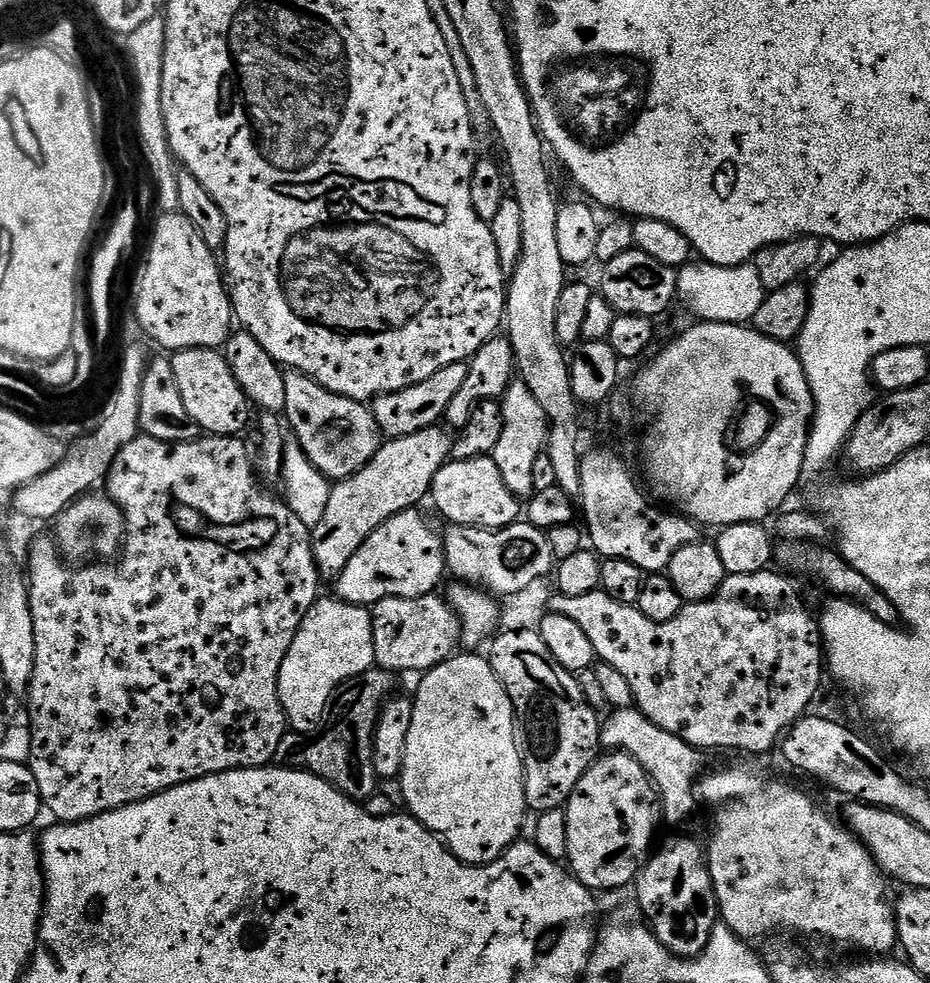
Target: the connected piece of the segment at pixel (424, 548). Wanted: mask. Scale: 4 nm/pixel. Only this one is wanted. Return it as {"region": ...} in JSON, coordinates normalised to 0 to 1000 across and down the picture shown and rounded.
{"region":[[[452,519],[429,521],[419,527],[389,555],[385,564],[372,572],[372,580],[360,587],[360,605],[374,614],[402,616],[415,608],[449,608],[470,601],[473,589],[480,586],[476,544],[452,522]]]}

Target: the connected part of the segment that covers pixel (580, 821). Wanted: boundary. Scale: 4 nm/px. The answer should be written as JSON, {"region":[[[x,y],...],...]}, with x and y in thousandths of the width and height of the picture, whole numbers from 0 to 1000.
{"region":[[[655,764],[626,787],[617,808],[611,813],[610,882],[622,897],[642,908],[671,903],[674,899],[676,902],[703,866],[709,838],[712,838],[712,827],[708,807],[695,783],[690,783],[677,767]]]}

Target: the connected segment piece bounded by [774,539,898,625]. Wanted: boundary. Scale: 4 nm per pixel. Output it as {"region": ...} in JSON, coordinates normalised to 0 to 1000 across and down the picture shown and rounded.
{"region":[[[844,548],[833,554],[832,570],[835,575],[840,574],[838,577],[844,583],[851,584],[853,587],[874,586],[877,590],[886,590],[887,600],[895,602],[890,604],[916,611],[923,617],[940,625],[940,629],[944,629],[949,635],[962,636],[966,628],[963,617],[959,615],[957,608],[953,608],[953,604],[948,604],[948,600],[944,600],[944,596],[940,596],[940,592],[935,592],[935,588],[931,588],[931,584],[923,584],[923,580],[918,580],[918,576],[914,576],[914,572],[910,572],[898,556],[890,558],[882,556],[886,555],[877,551]]]}

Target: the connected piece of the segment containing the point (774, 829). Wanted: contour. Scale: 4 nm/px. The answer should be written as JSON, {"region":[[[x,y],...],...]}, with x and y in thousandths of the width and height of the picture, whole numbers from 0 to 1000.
{"region":[[[791,777],[788,781],[774,781],[771,785],[762,784],[754,788],[751,795],[751,810],[754,815],[761,817],[766,825],[766,851],[759,855],[759,870],[766,900],[770,906],[770,923],[773,935],[797,956],[812,958],[820,952],[845,950],[841,948],[857,948],[860,952],[878,952],[882,956],[891,956],[895,960],[904,960],[908,964],[922,964],[925,970],[955,970],[965,963],[963,955],[963,925],[960,917],[955,917],[956,892],[946,886],[940,873],[931,865],[931,861],[902,833],[899,834],[869,806],[863,806],[856,798],[846,798],[834,789],[825,789],[804,777]]]}

